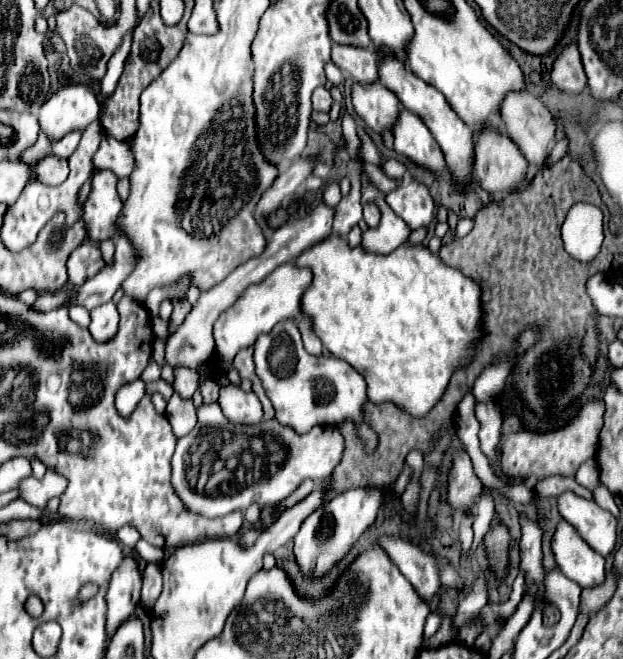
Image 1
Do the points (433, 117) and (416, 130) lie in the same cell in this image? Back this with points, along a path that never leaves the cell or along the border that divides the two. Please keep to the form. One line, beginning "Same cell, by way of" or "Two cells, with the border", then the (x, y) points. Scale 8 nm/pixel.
Two cells, with the border (401, 106), (423, 119), (433, 138), (435, 138), (443, 151), (446, 169)

